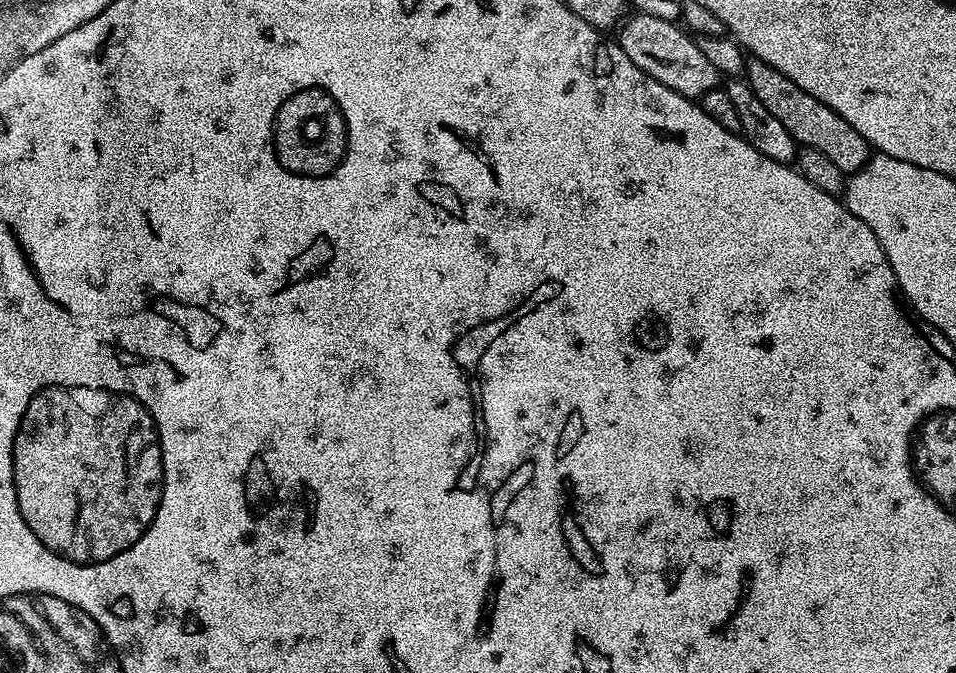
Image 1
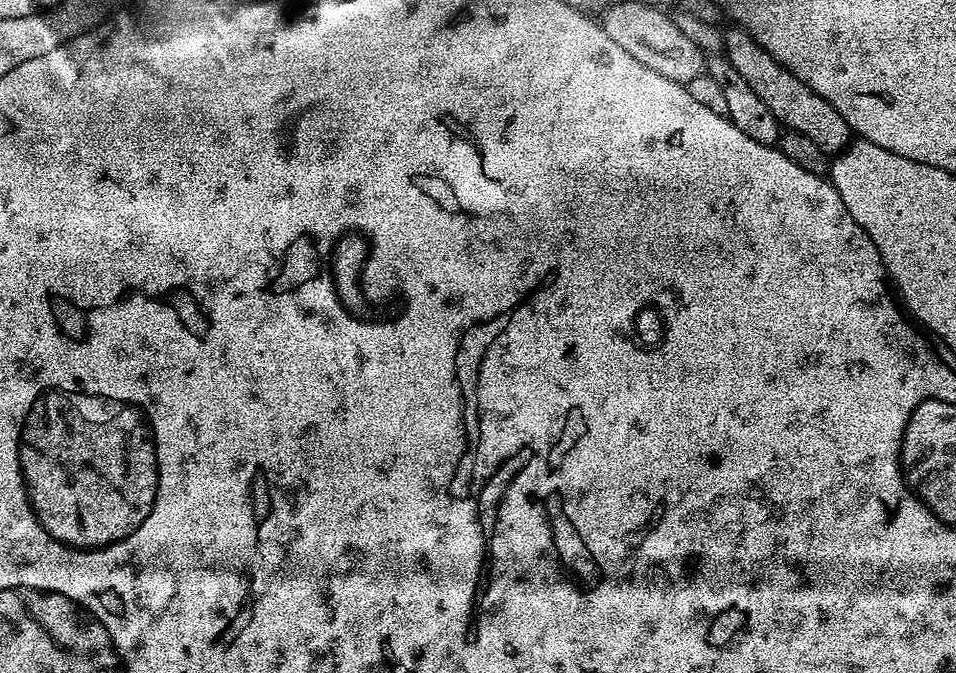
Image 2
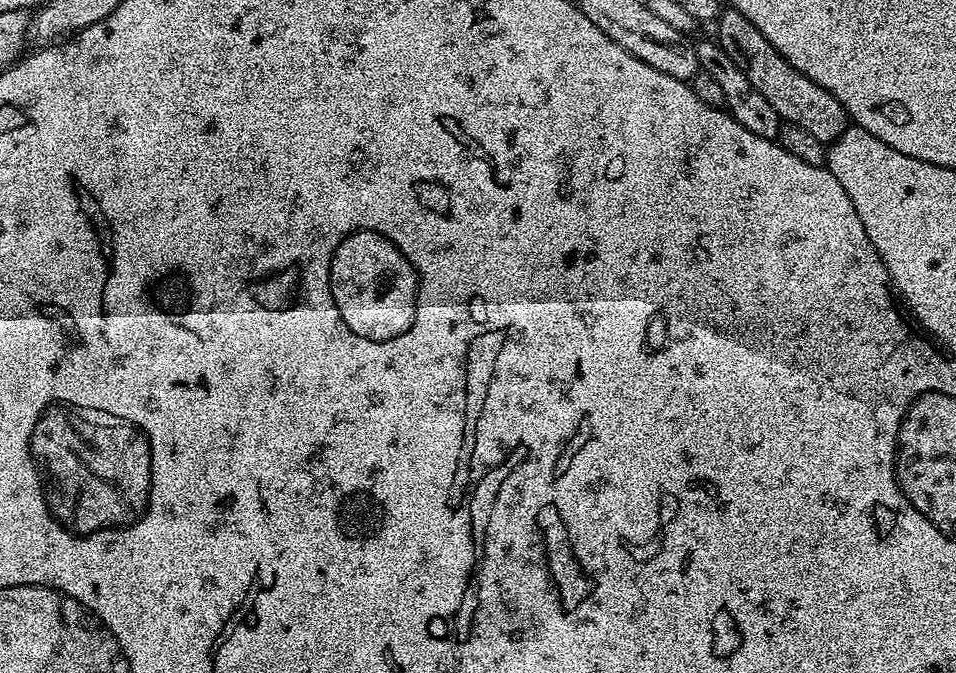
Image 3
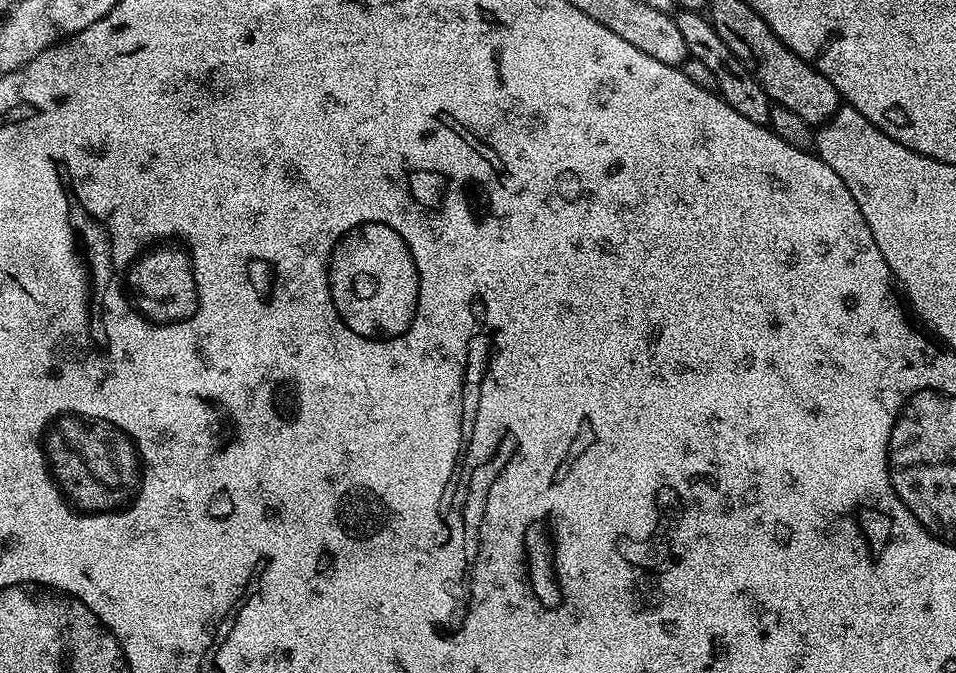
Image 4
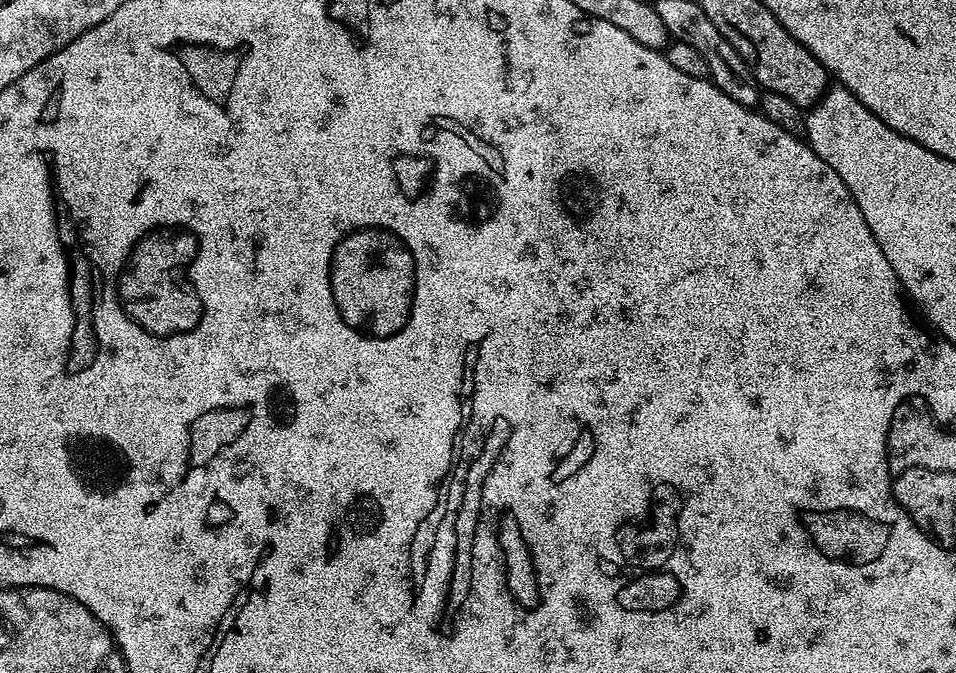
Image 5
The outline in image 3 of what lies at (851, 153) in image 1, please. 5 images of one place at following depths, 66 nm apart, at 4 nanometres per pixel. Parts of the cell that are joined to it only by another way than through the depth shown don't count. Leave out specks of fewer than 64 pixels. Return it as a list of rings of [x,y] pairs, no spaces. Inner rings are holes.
[[[728,6],[720,13],[718,27],[718,43],[722,50],[726,50],[730,58],[734,58],[734,66],[738,66],[738,70],[742,70],[742,74],[746,74],[751,84],[766,97],[766,102],[770,102],[770,106],[778,110],[783,123],[802,126],[802,130],[814,134],[814,138],[818,138],[818,142],[826,146],[850,127],[848,112],[842,102],[838,102],[838,98],[834,98],[830,90],[818,86],[818,82],[794,70],[790,62],[786,62],[786,58],[782,58],[782,54],[778,54],[778,50],[774,50],[770,42],[766,42],[762,30],[758,30],[758,26],[750,22],[750,18]]]

